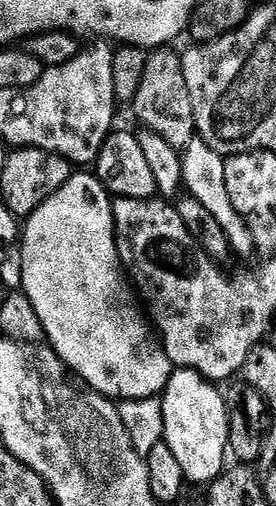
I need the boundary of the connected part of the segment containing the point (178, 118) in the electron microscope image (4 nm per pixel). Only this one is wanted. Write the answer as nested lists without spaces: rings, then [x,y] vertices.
[[[155,48],[147,55],[145,76],[137,84],[135,110],[139,118],[151,130],[156,130],[171,146],[186,148],[196,137],[195,102],[187,87],[187,74],[183,62],[171,48]]]

